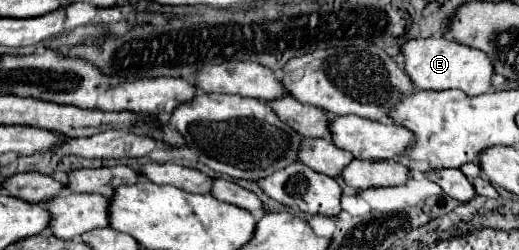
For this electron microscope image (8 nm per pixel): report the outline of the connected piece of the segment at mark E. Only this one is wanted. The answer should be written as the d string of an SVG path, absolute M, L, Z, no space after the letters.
M430 36L430 38L418 38L408 40L400 46L400 54L404 56L404 70L408 78L412 80L414 88L418 90L448 90L458 88L470 96L480 96L492 88L490 78L494 74L494 68L488 60L488 56L480 50L468 48L458 44L450 36Z

